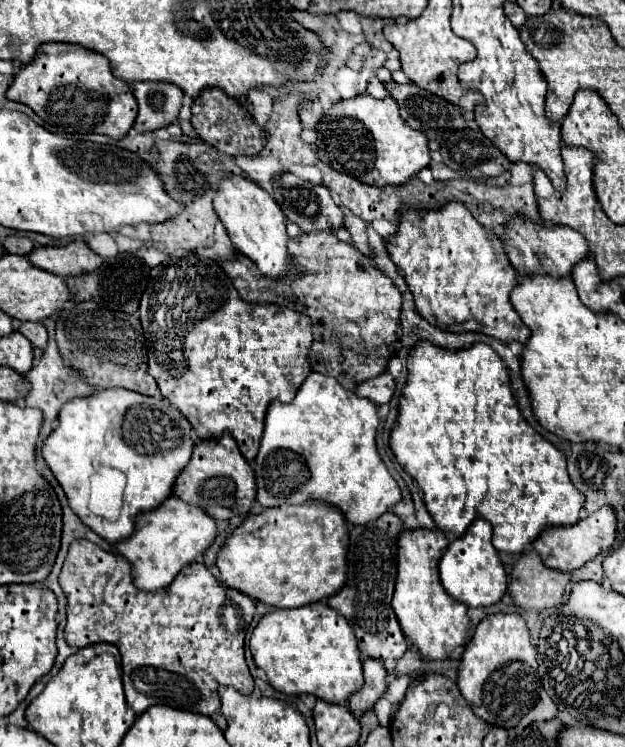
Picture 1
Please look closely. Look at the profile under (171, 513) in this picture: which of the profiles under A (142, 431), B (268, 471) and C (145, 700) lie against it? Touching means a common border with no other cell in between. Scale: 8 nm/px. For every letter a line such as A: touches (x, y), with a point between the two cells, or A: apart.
A: touches (136, 519)
B: apart
C: touches (157, 589)

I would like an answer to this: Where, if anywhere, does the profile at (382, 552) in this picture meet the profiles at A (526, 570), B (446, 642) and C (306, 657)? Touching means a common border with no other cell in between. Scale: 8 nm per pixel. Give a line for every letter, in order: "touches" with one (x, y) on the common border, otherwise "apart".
A: apart
B: touches (393, 591)
C: touches (349, 624)

